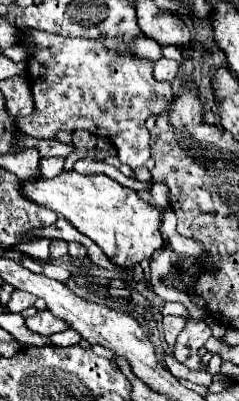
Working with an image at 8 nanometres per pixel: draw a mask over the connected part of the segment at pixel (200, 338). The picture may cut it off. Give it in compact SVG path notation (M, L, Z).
M188 319L186 327L182 329L182 333L178 335L176 347L174 347L174 357L186 365L188 369L200 371L206 369L202 359L198 357L198 349L212 337L210 327L206 325L206 321L198 321L198 319Z

